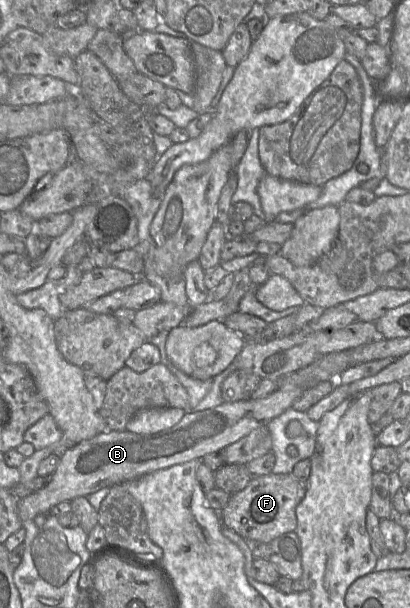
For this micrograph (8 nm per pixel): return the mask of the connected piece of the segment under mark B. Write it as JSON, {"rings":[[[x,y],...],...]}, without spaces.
{"rings":[[[312,381],[297,386],[278,388],[277,391],[262,399],[247,399],[222,404],[203,411],[187,412],[173,427],[153,433],[137,434],[129,431],[105,431],[91,439],[84,440],[60,455],[56,470],[51,475],[50,482],[42,489],[22,498],[18,502],[18,515],[22,525],[33,522],[35,518],[45,516],[49,509],[60,502],[71,501],[76,497],[86,497],[102,488],[111,488],[116,484],[136,479],[145,474],[182,464],[193,459],[202,459],[206,454],[224,449],[248,435],[251,431],[266,426],[272,419],[290,409],[302,393],[319,383]]]}

